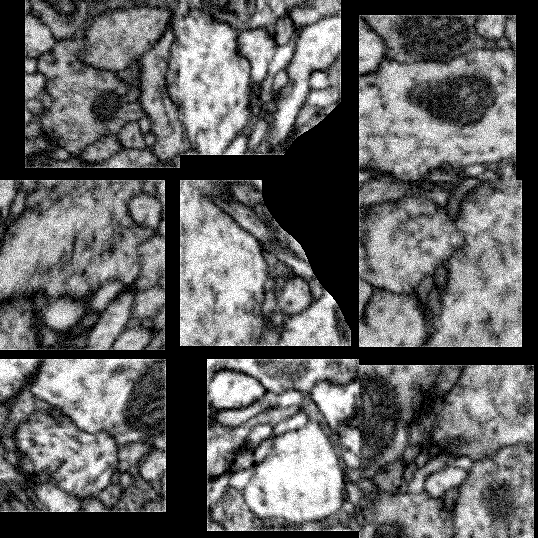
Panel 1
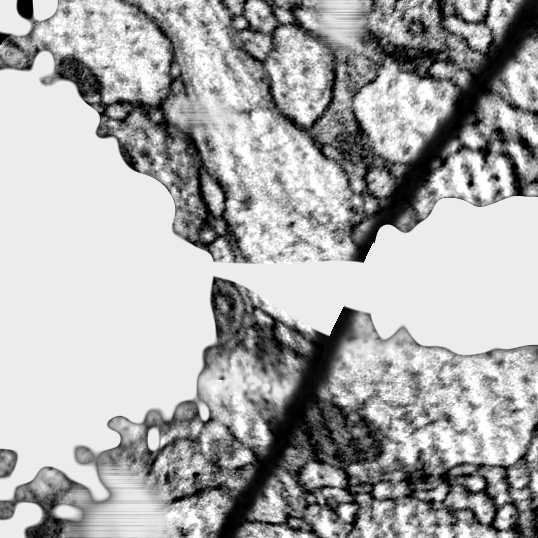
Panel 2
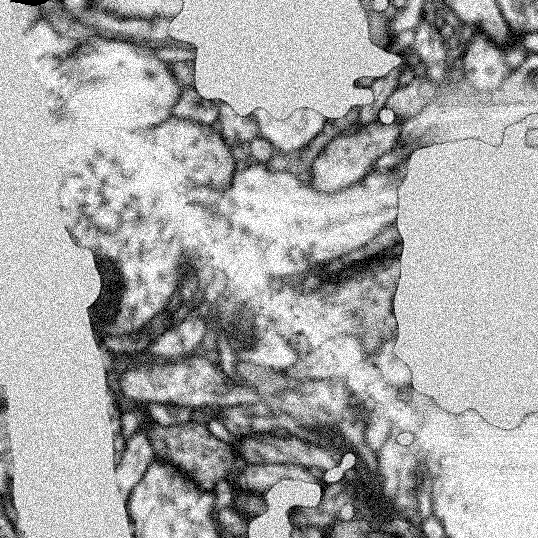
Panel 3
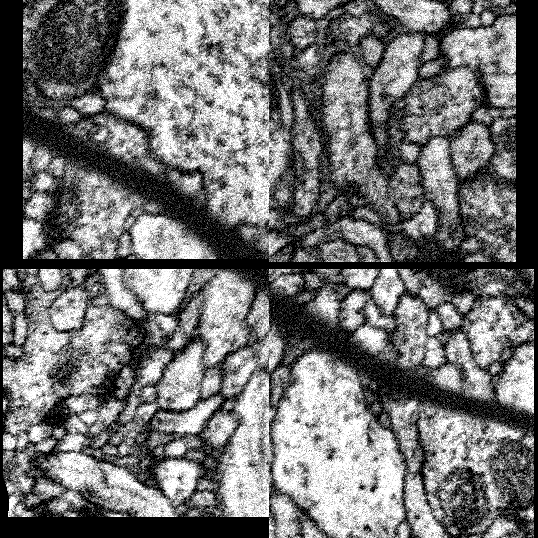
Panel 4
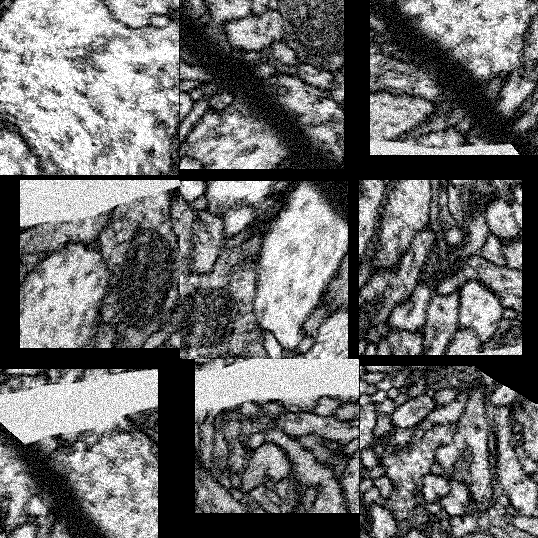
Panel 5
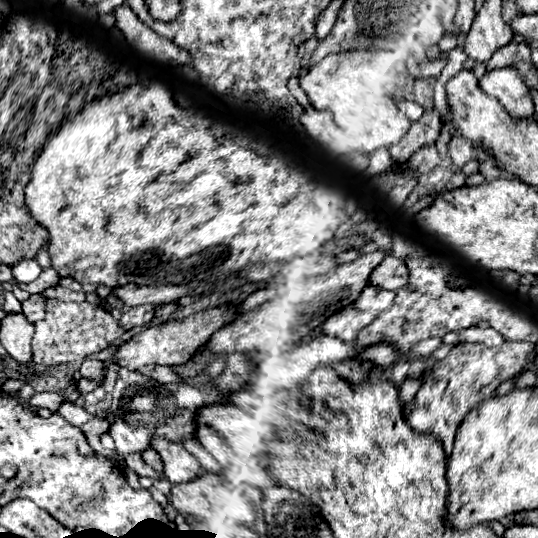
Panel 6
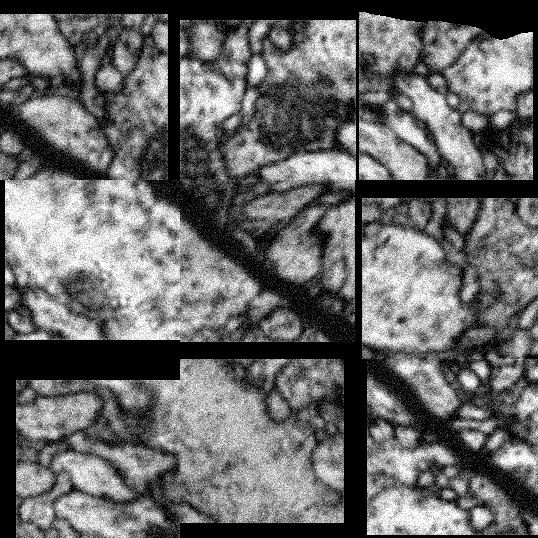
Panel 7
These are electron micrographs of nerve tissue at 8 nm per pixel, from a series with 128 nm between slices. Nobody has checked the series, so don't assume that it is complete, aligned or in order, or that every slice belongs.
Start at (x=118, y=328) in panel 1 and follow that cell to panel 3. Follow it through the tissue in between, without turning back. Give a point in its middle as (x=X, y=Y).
(x=394, y=363)

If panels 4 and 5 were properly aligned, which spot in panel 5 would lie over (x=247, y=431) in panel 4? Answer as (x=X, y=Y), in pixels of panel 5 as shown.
(x=322, y=460)

